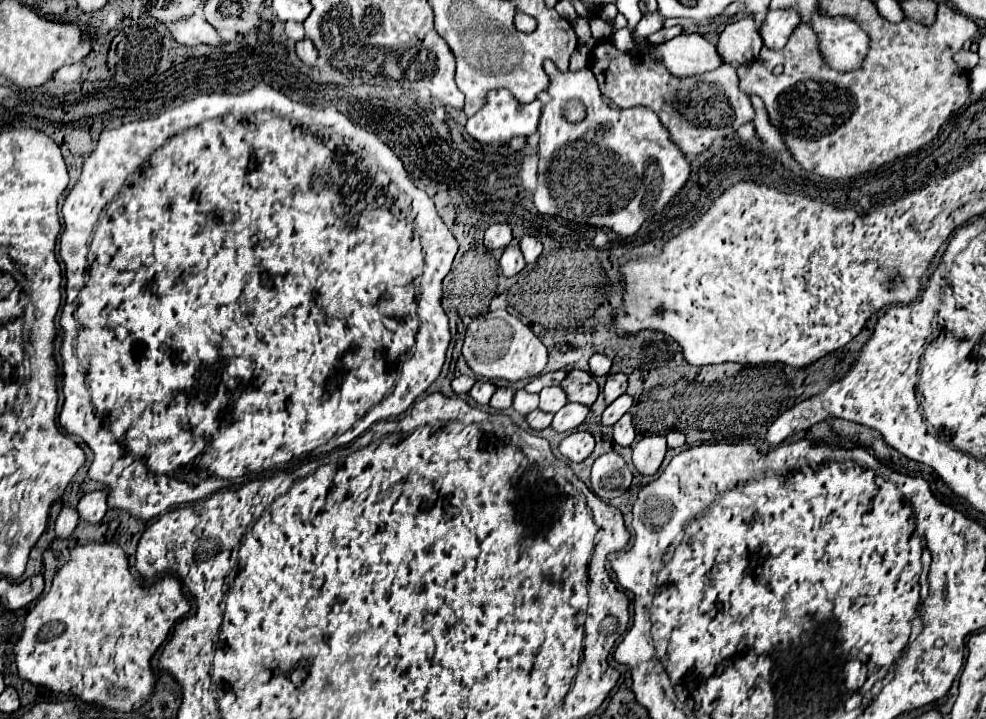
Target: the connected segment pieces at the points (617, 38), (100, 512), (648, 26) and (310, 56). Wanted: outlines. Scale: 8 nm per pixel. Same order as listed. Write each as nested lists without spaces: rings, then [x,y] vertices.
[[[622,28],[622,30],[614,32],[610,38],[612,38],[612,42],[616,44],[616,48],[622,50],[622,52],[636,52],[636,50],[638,50],[638,48],[634,46],[634,42],[632,42],[632,36],[630,36],[630,30],[628,30],[628,28]]]
[[[106,488],[88,492],[78,502],[78,514],[86,522],[100,522],[108,510],[110,508],[108,508],[108,490]]]
[[[658,10],[656,12],[646,12],[644,16],[642,16],[642,20],[638,22],[638,26],[636,26],[636,34],[638,36],[650,36],[652,32],[658,32],[662,26],[664,26],[664,20],[666,18],[662,18],[662,14],[658,14]]]
[[[308,38],[296,42],[296,54],[308,66],[312,66],[316,62],[316,58],[318,58],[318,50],[316,50],[316,46]]]

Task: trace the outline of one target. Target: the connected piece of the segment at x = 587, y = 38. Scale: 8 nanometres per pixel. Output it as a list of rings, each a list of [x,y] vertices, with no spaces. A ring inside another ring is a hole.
[[[578,18],[578,20],[574,22],[574,30],[576,30],[576,36],[578,36],[578,40],[586,42],[590,48],[596,44],[596,42],[594,42],[594,38],[590,36],[590,28],[588,28],[588,22],[586,22],[584,18]]]

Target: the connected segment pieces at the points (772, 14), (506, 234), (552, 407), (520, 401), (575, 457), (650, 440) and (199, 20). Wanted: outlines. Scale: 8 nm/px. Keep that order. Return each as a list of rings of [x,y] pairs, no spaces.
[[[770,10],[760,26],[764,46],[780,50],[788,42],[790,34],[798,26],[798,22],[800,22],[800,18],[798,18],[796,10]]]
[[[492,224],[486,228],[484,232],[484,246],[488,250],[498,250],[498,248],[506,248],[512,242],[512,230],[510,224]]]
[[[550,386],[540,392],[540,408],[544,412],[556,414],[562,406],[566,406],[566,402],[566,394],[560,390],[560,386]]]
[[[518,390],[518,392],[514,394],[512,408],[514,408],[518,414],[522,414],[522,416],[530,414],[532,410],[538,408],[538,394],[530,394],[530,392],[526,392],[526,390]]]
[[[574,432],[574,434],[568,434],[558,450],[562,452],[562,456],[566,456],[568,460],[572,462],[582,462],[586,460],[592,450],[594,450],[594,436],[590,432]]]
[[[646,436],[642,438],[632,452],[634,466],[644,476],[654,476],[666,456],[666,438],[664,436]]]
[[[192,14],[190,18],[180,18],[178,22],[170,22],[170,24],[164,24],[164,26],[170,30],[172,38],[178,44],[184,44],[184,46],[196,46],[196,44],[216,46],[216,44],[222,44],[220,36],[204,20],[202,14]]]

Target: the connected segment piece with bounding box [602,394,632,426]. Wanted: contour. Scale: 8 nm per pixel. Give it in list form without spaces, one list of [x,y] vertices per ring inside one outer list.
[[[628,394],[620,396],[618,400],[614,400],[614,402],[604,410],[604,414],[602,414],[602,424],[614,426],[614,424],[628,412],[630,406],[632,406],[632,398],[630,398]]]

